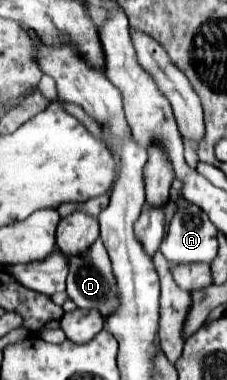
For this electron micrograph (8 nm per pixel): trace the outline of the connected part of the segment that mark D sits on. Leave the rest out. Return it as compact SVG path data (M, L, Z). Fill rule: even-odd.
M94 241L86 253L68 255L68 297L80 309L98 309L104 317L112 313L112 305L116 305L116 281L110 271L110 259L102 245L102 241Z

